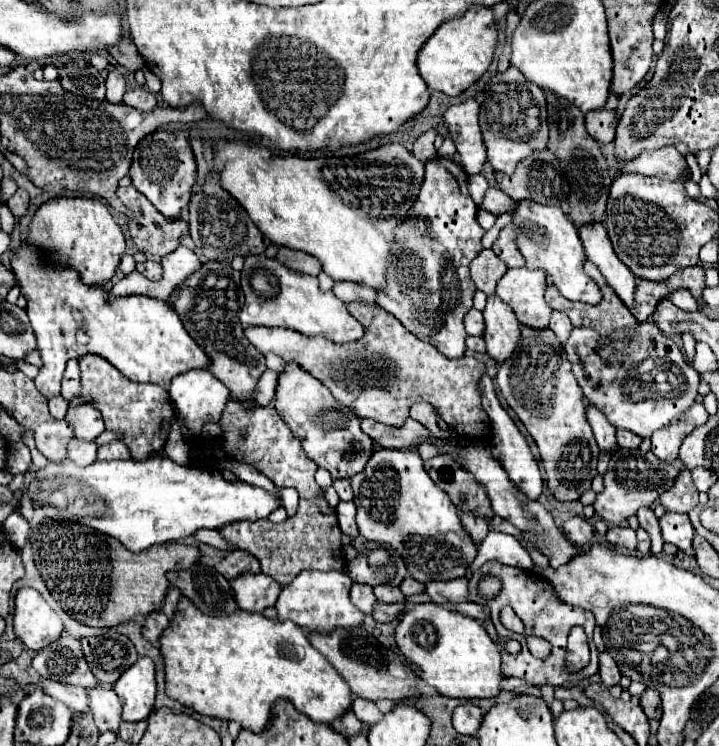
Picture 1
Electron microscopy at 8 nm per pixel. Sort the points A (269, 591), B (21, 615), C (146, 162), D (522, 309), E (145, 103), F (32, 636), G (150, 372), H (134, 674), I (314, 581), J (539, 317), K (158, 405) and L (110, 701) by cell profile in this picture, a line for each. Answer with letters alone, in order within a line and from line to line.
A
B F
C
D J
E
G
H
I
K
L

